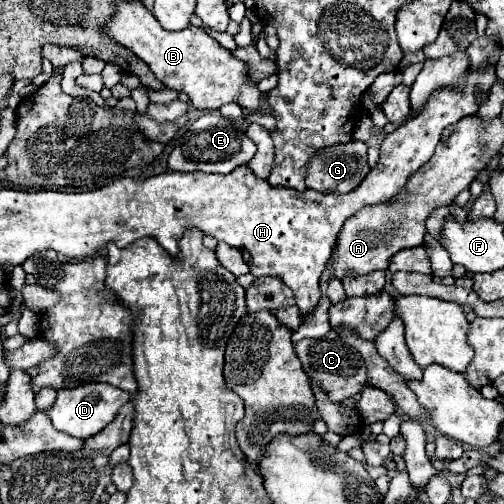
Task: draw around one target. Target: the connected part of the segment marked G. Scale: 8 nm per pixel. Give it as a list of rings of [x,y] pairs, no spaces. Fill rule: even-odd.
[[[350,140],[320,150],[308,168],[308,188],[320,192],[348,192],[370,172],[366,144]]]

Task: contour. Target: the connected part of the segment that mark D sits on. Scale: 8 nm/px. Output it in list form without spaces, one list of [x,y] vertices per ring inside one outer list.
[[[90,382],[90,384],[76,386],[76,388],[60,388],[56,402],[52,404],[50,410],[46,410],[46,416],[52,420],[56,430],[66,432],[76,438],[90,438],[98,434],[104,426],[108,426],[116,418],[122,404],[126,404],[128,400],[130,400],[130,394],[122,392],[120,388],[112,384]]]

